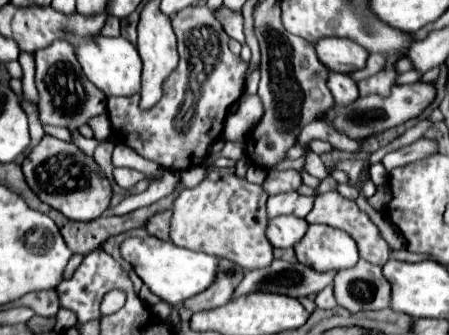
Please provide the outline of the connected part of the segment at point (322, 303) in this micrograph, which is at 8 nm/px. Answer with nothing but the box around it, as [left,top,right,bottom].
[316,287,336,309]

